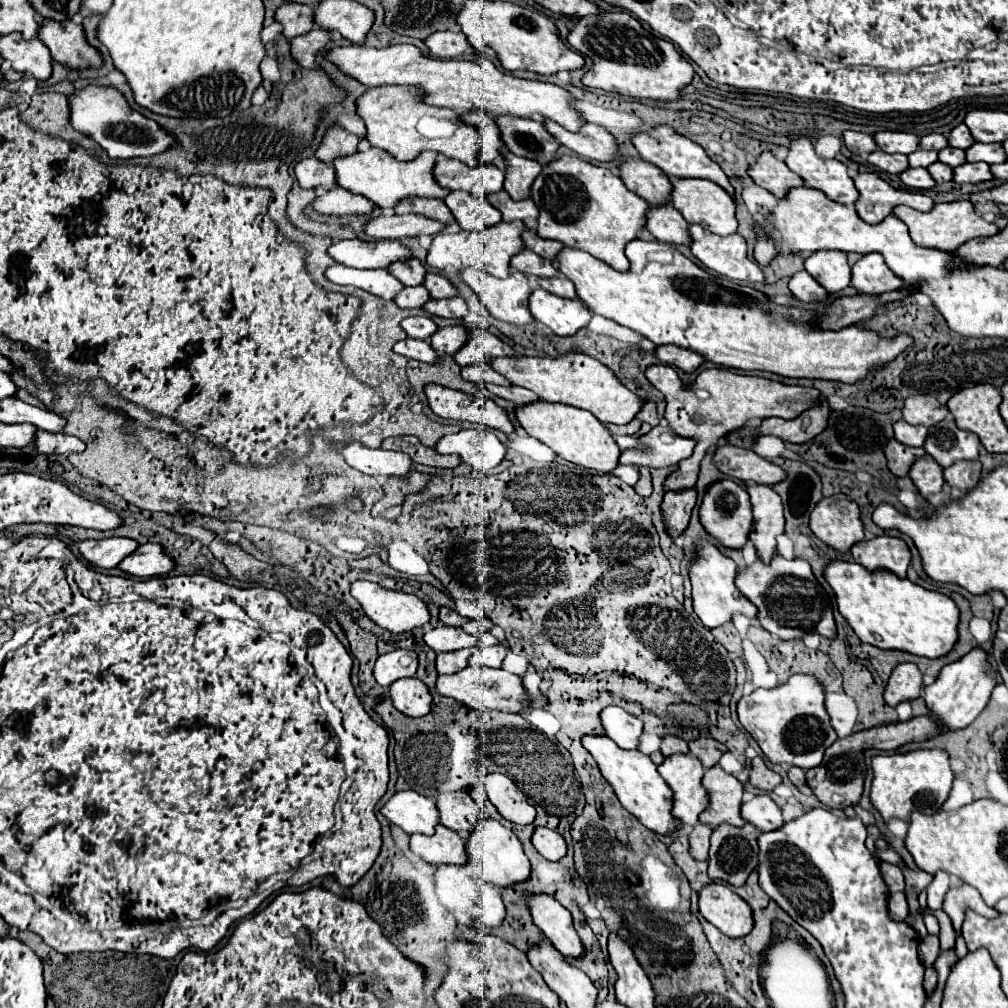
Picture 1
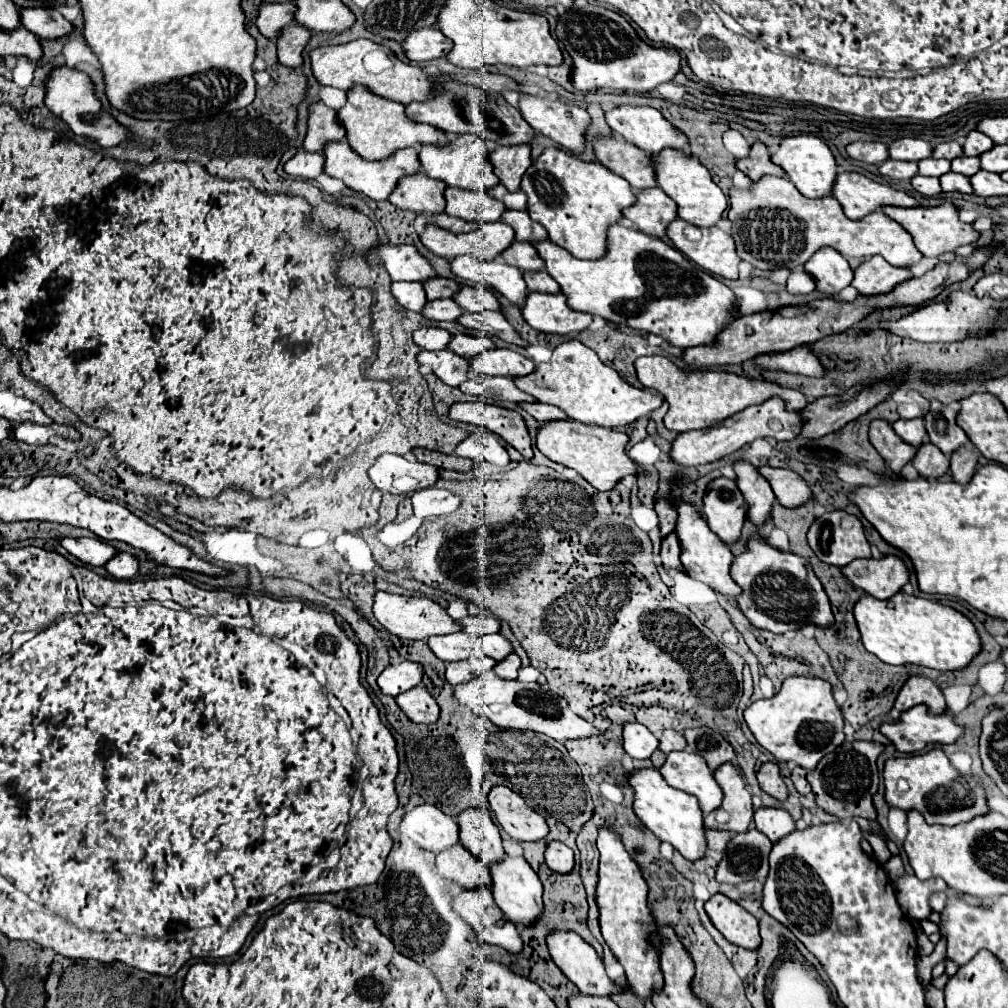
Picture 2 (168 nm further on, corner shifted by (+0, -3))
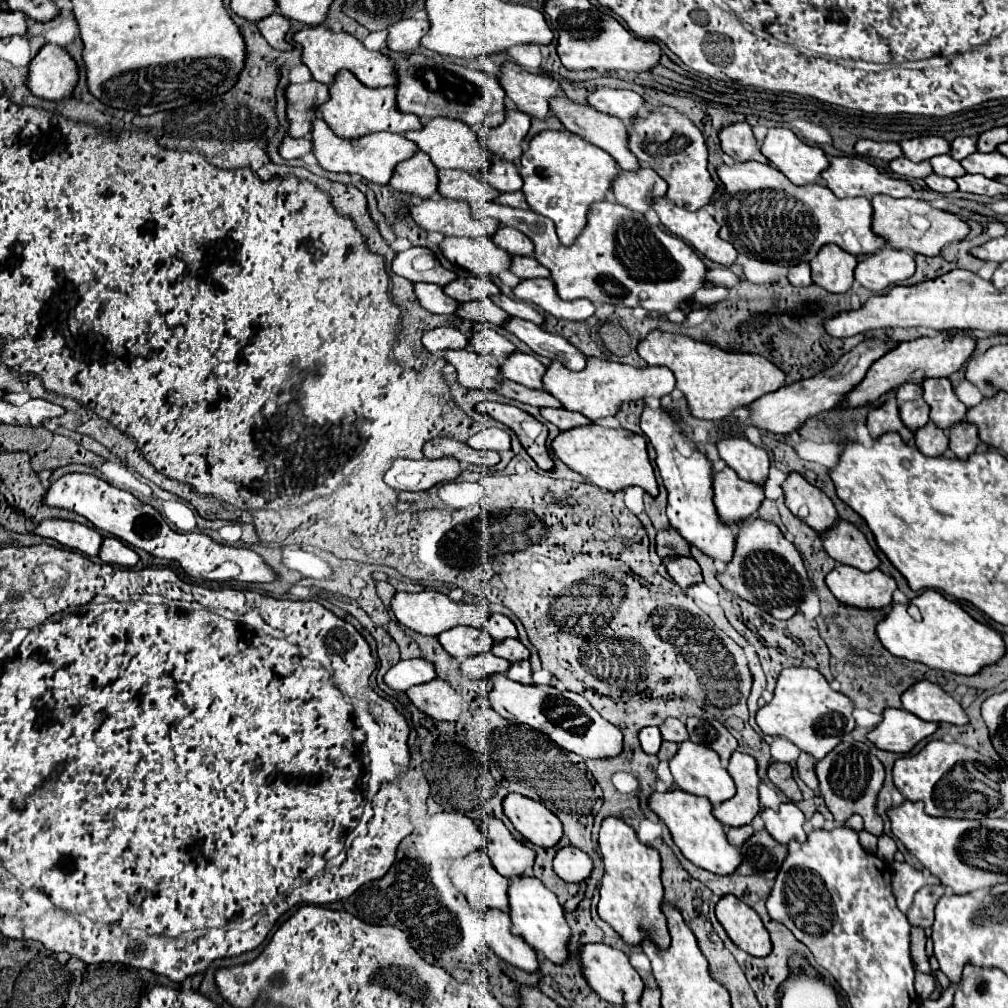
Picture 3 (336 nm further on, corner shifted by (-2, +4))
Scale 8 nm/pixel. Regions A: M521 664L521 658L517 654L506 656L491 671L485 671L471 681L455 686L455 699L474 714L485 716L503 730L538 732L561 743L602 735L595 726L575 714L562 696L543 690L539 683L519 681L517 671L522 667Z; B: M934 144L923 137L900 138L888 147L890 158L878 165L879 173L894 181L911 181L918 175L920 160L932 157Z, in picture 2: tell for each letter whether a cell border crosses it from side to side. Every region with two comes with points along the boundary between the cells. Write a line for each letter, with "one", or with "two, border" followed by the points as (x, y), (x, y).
A: two, border (492, 669), (497, 675), (505, 679), (517, 680)
B: two, border (890, 158), (915, 161), (917, 163)

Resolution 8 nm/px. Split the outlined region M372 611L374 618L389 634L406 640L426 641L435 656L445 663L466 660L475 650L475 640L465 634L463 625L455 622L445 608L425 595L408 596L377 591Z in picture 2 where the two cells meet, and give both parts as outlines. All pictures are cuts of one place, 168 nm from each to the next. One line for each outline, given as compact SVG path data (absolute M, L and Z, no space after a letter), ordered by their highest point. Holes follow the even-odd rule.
M385 591L375 593L372 605L373 615L384 630L406 640L426 641L430 636L453 634L463 631L463 625L455 622L445 608L441 607L432 598L425 595L398 595Z
M464 631L453 634L430 636L428 646L445 663L463 661L475 650L475 640Z

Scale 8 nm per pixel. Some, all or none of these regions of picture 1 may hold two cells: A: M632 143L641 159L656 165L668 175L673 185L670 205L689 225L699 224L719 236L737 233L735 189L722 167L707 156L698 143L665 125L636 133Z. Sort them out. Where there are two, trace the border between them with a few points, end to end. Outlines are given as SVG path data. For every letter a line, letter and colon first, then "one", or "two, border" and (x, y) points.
A: two, border (670, 178), (706, 178), (716, 183), (734, 199)

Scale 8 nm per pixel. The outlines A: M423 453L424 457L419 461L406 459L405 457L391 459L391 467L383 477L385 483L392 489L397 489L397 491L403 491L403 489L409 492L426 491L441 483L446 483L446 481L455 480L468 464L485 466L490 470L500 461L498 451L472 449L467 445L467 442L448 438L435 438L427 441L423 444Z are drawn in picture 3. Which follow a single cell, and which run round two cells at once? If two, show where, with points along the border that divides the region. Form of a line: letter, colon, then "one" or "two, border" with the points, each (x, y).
A: two, border (424, 455), (426, 458), (432, 459), (442, 456), (453, 456), (463, 467)

